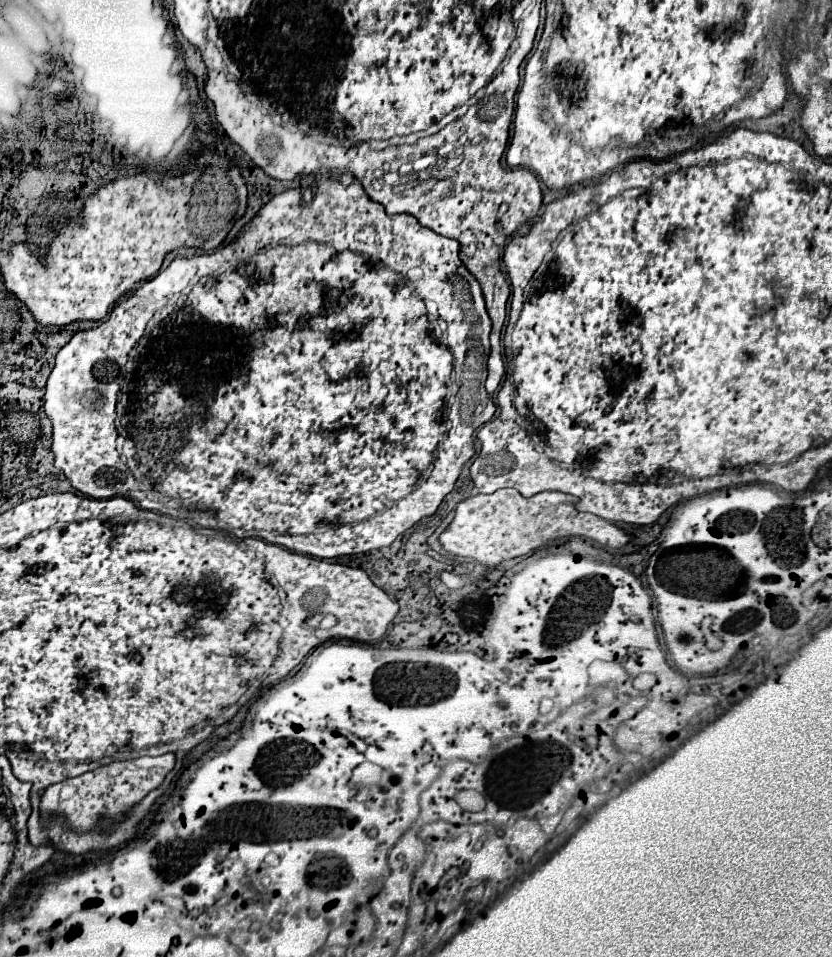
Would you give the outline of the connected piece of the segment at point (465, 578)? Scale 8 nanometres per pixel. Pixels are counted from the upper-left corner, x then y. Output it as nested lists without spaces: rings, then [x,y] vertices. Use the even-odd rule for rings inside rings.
[[[496,491],[492,495],[472,495],[456,505],[456,517],[452,525],[440,535],[440,543],[452,555],[466,555],[476,563],[474,573],[470,575],[454,575],[442,573],[442,581],[448,589],[460,589],[466,583],[476,583],[482,579],[486,569],[494,569],[504,559],[524,557],[534,553],[536,549],[550,545],[556,539],[580,535],[600,543],[606,549],[620,549],[624,547],[630,537],[616,525],[594,517],[590,513],[582,513],[574,509],[574,505],[566,503],[564,493],[540,493],[538,507],[526,507],[526,499],[518,495],[518,491]],[[524,501],[524,507],[522,507]]]

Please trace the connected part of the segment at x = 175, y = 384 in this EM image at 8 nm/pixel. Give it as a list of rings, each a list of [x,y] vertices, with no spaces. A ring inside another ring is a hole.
[[[318,179],[310,203],[302,203],[300,189],[284,191],[260,209],[258,217],[232,245],[222,247],[210,255],[206,253],[188,259],[176,257],[168,265],[168,269],[144,281],[134,293],[128,293],[126,299],[120,299],[114,305],[112,313],[96,329],[78,331],[68,341],[68,345],[58,351],[56,365],[48,377],[44,405],[44,411],[54,425],[52,451],[56,455],[56,467],[82,495],[94,499],[110,499],[114,495],[122,495],[132,501],[138,497],[136,505],[140,509],[160,511],[164,515],[190,519],[194,523],[196,510],[210,511],[212,517],[218,521],[217,528],[232,533],[237,539],[257,537],[274,545],[282,545],[290,551],[314,555],[320,559],[358,555],[372,549],[388,547],[400,533],[410,529],[414,523],[436,513],[442,499],[454,489],[462,465],[474,455],[474,431],[490,421],[496,411],[494,399],[484,389],[486,359],[490,353],[488,335],[492,323],[486,313],[482,289],[464,265],[462,269],[458,269],[458,265],[450,265],[450,261],[446,261],[446,249],[434,249],[434,245],[426,245],[426,237],[422,237],[422,233],[418,233],[414,225],[420,223],[406,213],[386,215],[380,203],[374,203],[366,197],[358,181],[354,181],[350,187],[344,187],[332,179]],[[432,325],[448,325],[448,347],[442,337],[436,337]],[[124,365],[126,375],[122,381],[122,375],[116,369]],[[120,383],[122,399],[118,405],[116,431],[116,401],[120,395]],[[462,415],[472,417],[472,423],[462,423]]]

